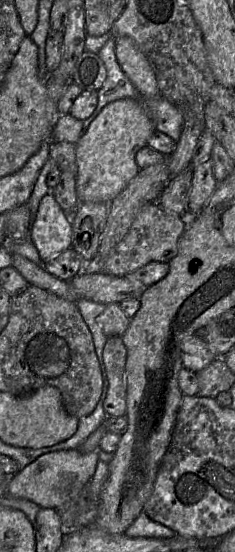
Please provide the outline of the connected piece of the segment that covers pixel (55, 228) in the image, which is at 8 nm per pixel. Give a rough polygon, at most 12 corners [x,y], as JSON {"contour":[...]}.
{"contour":[[45,195],[30,239],[46,262],[72,246],[72,222]]}

